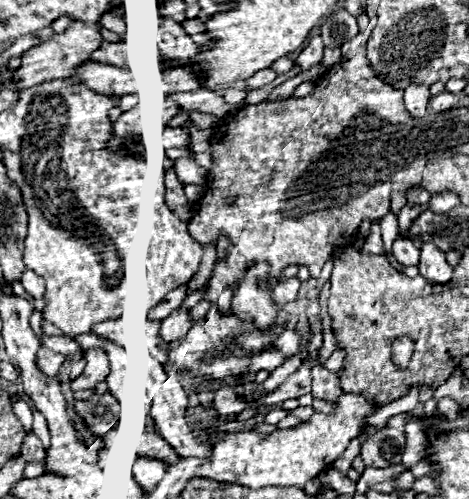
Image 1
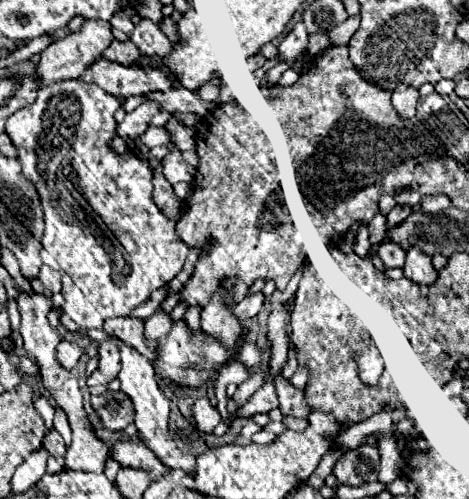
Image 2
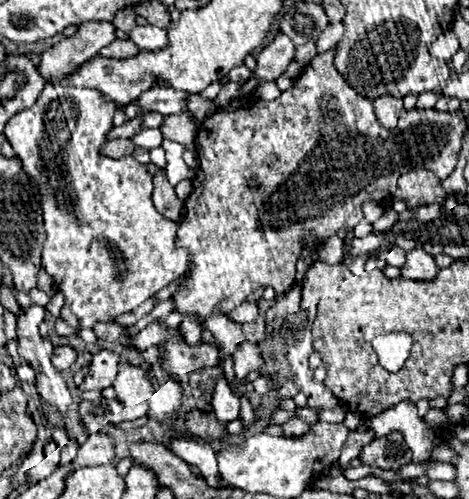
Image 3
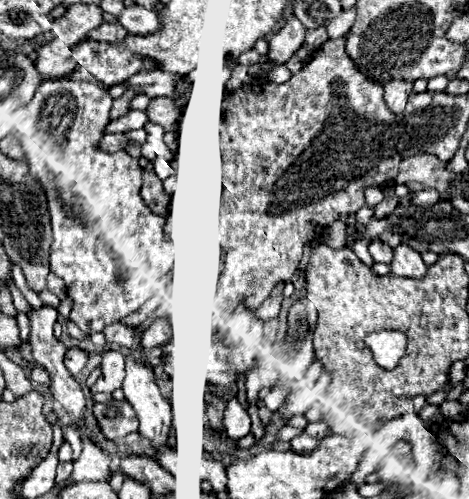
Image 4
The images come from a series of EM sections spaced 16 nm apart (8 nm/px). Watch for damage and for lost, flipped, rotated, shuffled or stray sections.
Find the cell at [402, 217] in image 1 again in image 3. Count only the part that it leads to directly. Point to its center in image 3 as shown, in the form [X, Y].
[389, 218]

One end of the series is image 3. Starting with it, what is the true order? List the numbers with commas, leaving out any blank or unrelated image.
3, 4, 2, 1

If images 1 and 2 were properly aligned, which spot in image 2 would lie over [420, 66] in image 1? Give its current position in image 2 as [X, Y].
[409, 68]

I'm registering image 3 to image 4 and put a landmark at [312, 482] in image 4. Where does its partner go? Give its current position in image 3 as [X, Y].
[301, 464]

